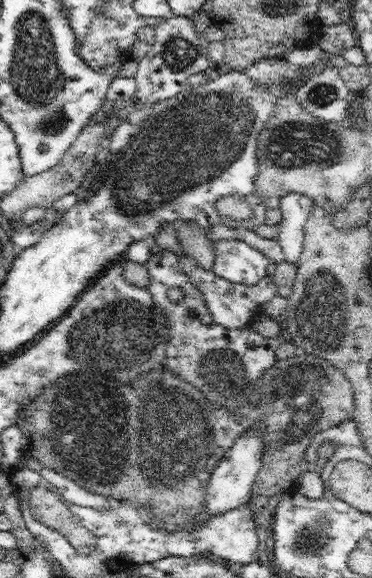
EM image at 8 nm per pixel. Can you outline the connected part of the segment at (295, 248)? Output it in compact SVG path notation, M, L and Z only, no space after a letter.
M300 193L287 194L281 201L281 220L277 241L285 262L295 264L303 254L304 224L313 210L313 200Z

